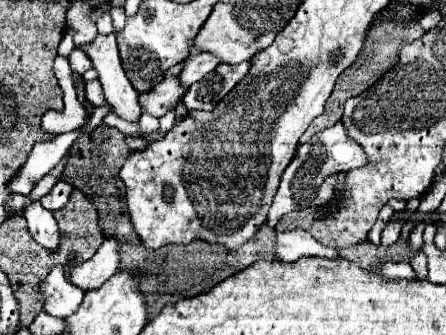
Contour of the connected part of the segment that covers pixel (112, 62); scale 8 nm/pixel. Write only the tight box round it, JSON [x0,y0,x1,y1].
[82,34,142,122]

